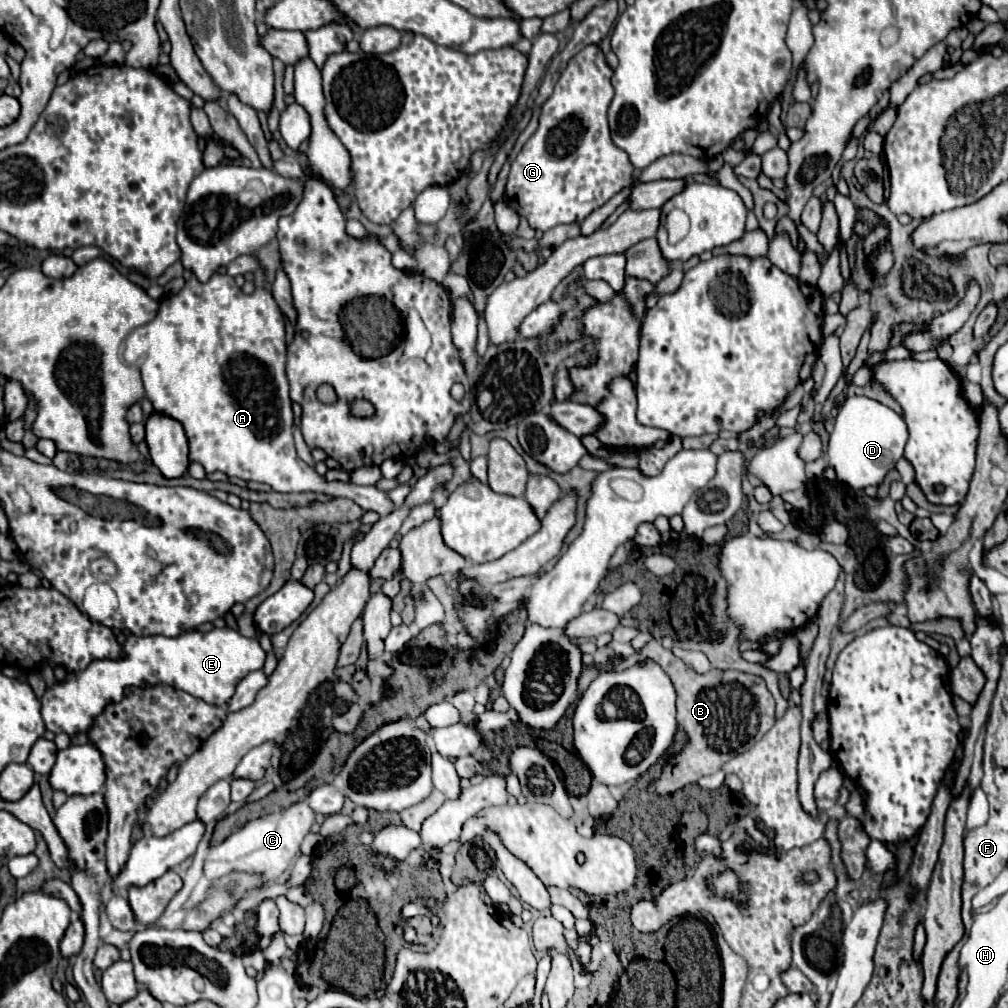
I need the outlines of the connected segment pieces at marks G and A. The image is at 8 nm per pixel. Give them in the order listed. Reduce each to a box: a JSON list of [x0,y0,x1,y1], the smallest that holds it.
[[505,44,633,232],[123,266,397,516]]

